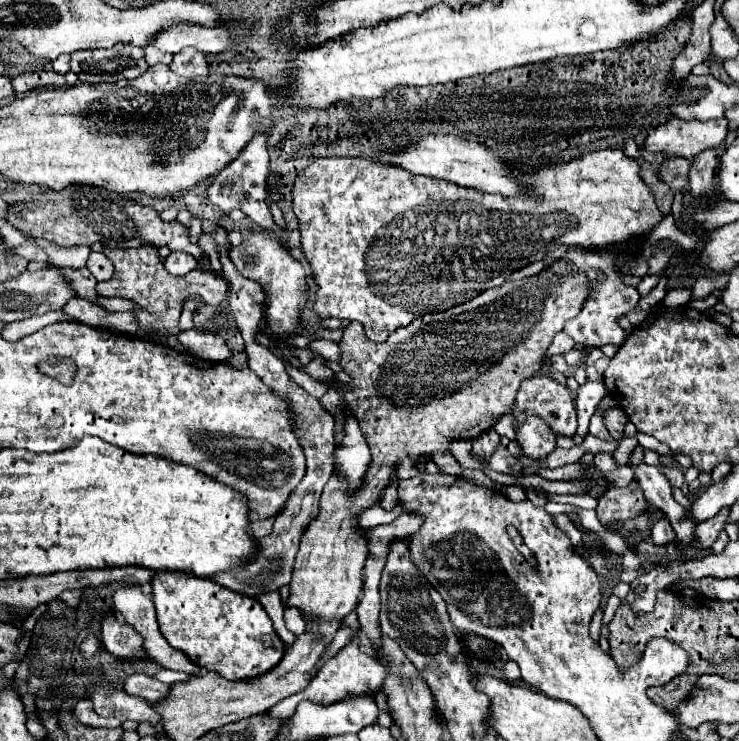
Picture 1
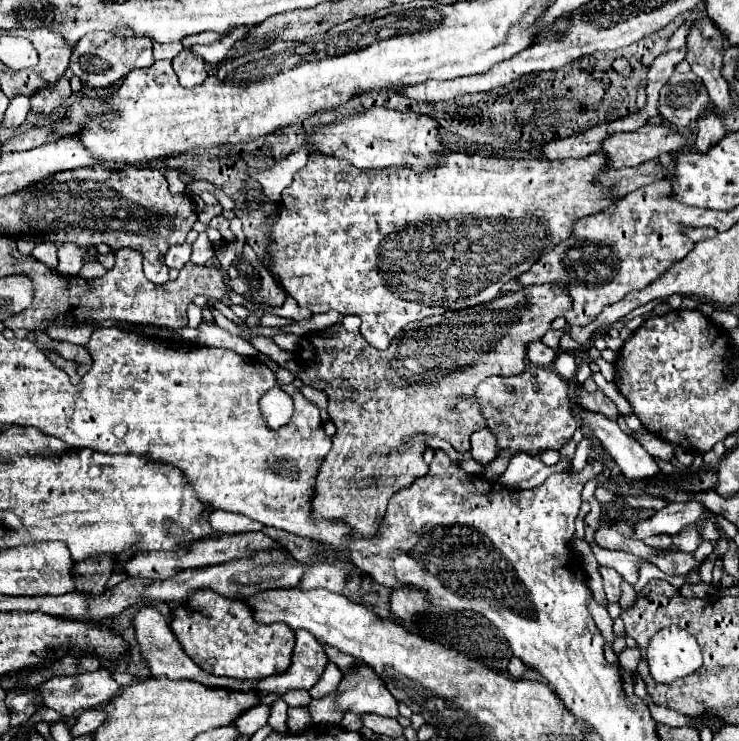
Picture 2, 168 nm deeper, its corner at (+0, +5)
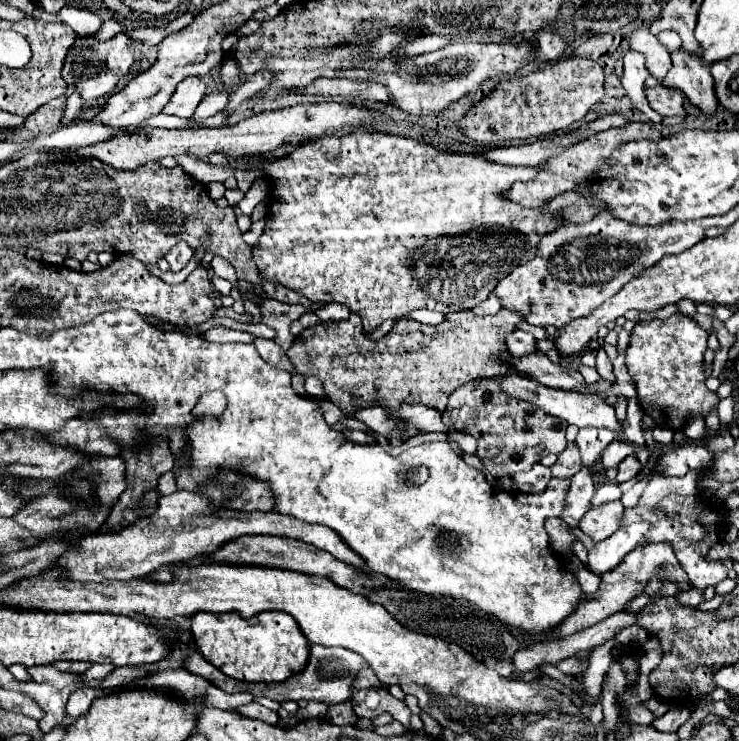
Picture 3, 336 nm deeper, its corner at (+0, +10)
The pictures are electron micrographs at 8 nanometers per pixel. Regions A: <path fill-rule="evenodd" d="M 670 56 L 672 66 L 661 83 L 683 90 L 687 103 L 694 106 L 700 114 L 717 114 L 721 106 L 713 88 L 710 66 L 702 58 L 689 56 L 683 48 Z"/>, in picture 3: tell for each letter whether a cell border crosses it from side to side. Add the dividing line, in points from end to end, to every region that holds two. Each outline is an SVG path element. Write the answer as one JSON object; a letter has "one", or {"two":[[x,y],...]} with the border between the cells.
{"A":"one"}

